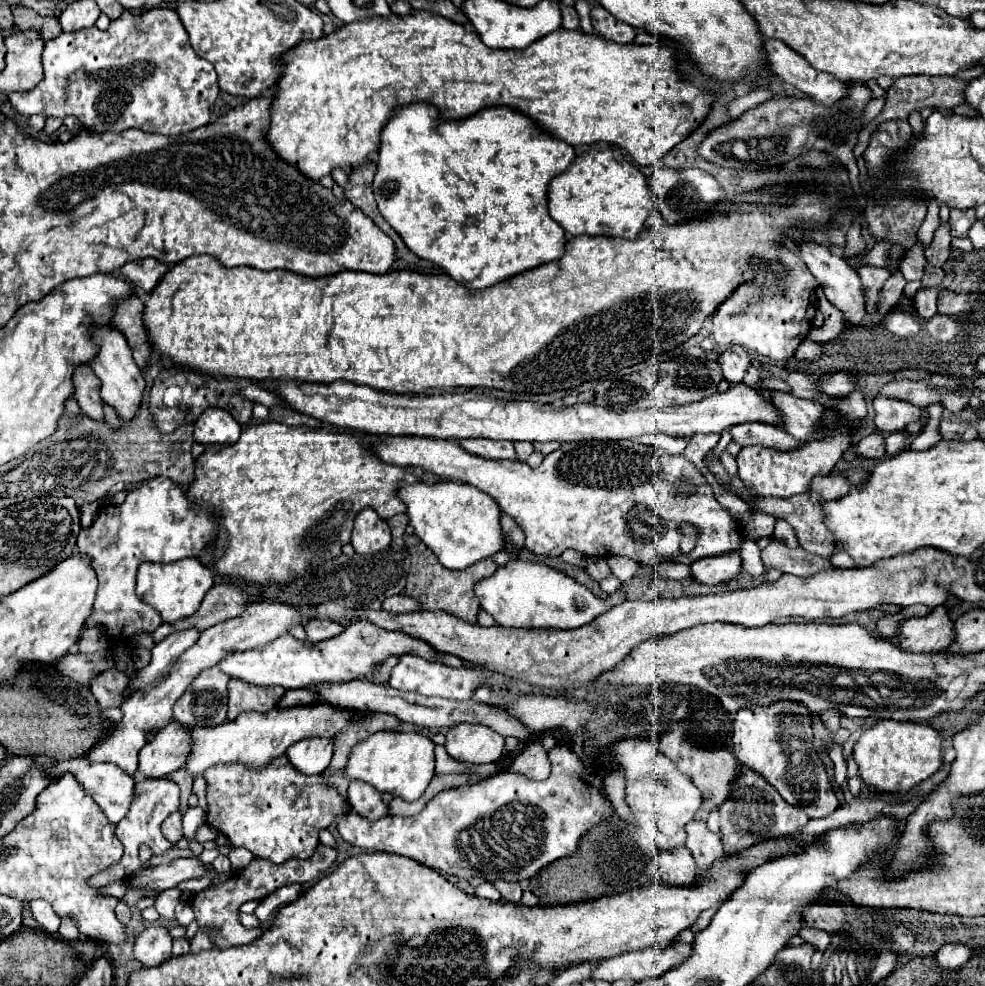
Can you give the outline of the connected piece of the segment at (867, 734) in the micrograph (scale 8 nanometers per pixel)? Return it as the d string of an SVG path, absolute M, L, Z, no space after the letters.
M882 719L862 731L854 745L854 759L858 763L858 771L864 779L864 783L876 787L878 791L886 793L908 793L914 789L920 781L928 779L942 767L942 753L940 753L940 735L934 729L934 733L924 731L926 725L912 723L912 721L894 721L894 719Z

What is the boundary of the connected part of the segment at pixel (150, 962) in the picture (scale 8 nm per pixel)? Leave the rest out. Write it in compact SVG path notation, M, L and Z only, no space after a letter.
M156 923L144 929L134 943L134 957L144 967L154 967L172 957L172 937L166 925Z

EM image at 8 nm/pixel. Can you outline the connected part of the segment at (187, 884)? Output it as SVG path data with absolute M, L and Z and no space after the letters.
M210 866L210 869L208 869L208 875L206 877L203 877L202 879L191 879L188 881L183 881L178 885L178 889L181 891L184 890L191 890L193 893L197 893L205 888L207 888L211 882L217 877L218 873L216 870Z

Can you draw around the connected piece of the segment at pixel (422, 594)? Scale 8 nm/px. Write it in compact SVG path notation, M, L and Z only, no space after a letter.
M404 535L404 543L412 557L412 565L410 565L410 573L408 573L408 581L406 581L406 595L412 599L418 599L422 609L430 609L430 611L442 609L468 623L476 623L480 603L474 595L474 583L496 573L494 559L492 557L482 559L466 569L446 569L442 563L438 563L436 555L432 555L432 551L428 551L428 547L416 535Z

